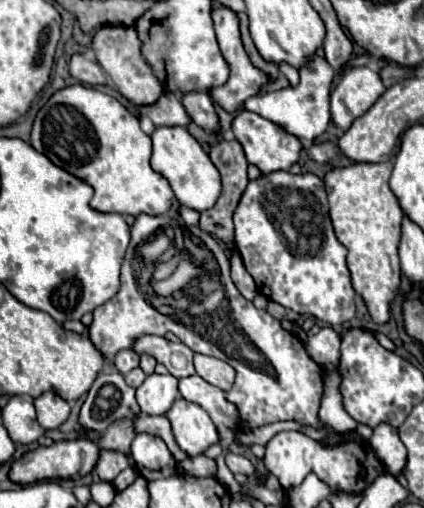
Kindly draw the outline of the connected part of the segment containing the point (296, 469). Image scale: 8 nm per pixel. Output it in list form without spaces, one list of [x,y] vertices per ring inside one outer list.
[[[280,432],[266,444],[264,466],[280,480],[282,488],[290,488],[300,484],[308,472],[318,474],[324,482],[328,482],[334,490],[356,492],[356,482],[360,478],[360,492],[376,480],[378,474],[384,472],[384,466],[376,460],[372,448],[362,442],[344,442],[338,446],[322,446],[316,440],[304,436],[302,432]]]

